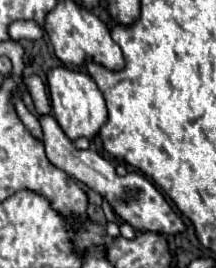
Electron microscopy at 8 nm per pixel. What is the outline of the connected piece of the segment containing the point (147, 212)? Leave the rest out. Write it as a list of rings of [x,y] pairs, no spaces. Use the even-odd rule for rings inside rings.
[[[39,115],[39,123],[43,127],[43,135],[45,135],[45,153],[47,159],[63,169],[67,175],[75,177],[77,181],[85,183],[89,189],[93,189],[95,193],[99,193],[115,211],[117,217],[121,217],[125,223],[129,223],[135,231],[153,231],[153,233],[165,233],[165,235],[173,235],[173,233],[181,233],[185,229],[183,221],[179,215],[175,215],[175,211],[171,209],[171,205],[165,201],[165,197],[157,191],[157,187],[141,173],[127,173],[125,177],[119,177],[115,173],[115,167],[103,159],[97,151],[79,151],[73,147],[73,141],[67,139],[67,135],[63,133],[63,129],[59,127],[59,123],[55,121],[53,115]]]

